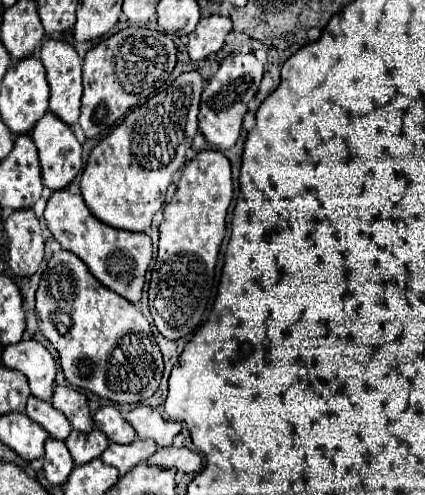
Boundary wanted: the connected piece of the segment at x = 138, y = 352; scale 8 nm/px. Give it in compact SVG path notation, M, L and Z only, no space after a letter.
M55 252L47 262L47 272L37 288L35 312L39 316L39 330L57 350L65 378L83 390L89 390L101 398L117 404L143 402L157 390L163 374L163 358L155 336L151 336L151 326L147 318L137 312L137 308L111 292L89 272L89 268L73 252Z

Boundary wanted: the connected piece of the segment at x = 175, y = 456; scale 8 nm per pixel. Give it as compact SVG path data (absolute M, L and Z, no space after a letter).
M159 448L149 460L149 466L161 466L161 468L177 468L181 472L187 474L195 474L203 468L203 460L197 452L189 450L189 448Z

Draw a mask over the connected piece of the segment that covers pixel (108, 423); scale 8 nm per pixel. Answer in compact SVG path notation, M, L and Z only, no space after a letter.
M103 406L93 416L95 428L99 428L111 442L129 444L135 440L135 430L127 424L115 406Z

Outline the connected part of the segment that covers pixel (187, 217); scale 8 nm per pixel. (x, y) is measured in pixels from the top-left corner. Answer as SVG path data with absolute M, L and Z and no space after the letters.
M203 150L183 168L179 188L165 206L165 218L159 226L159 254L151 270L149 310L157 332L167 340L193 334L209 310L215 264L225 238L225 218L231 196L229 160L219 150Z

